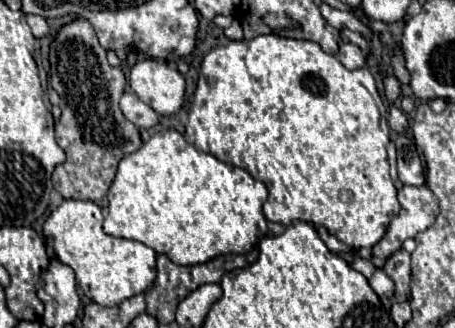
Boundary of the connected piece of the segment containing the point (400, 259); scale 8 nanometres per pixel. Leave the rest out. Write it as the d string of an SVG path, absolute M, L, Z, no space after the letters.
M403 248L397 250L387 258L383 264L385 274L395 282L395 298L397 302L407 302L410 300L410 278L411 278L411 255Z

